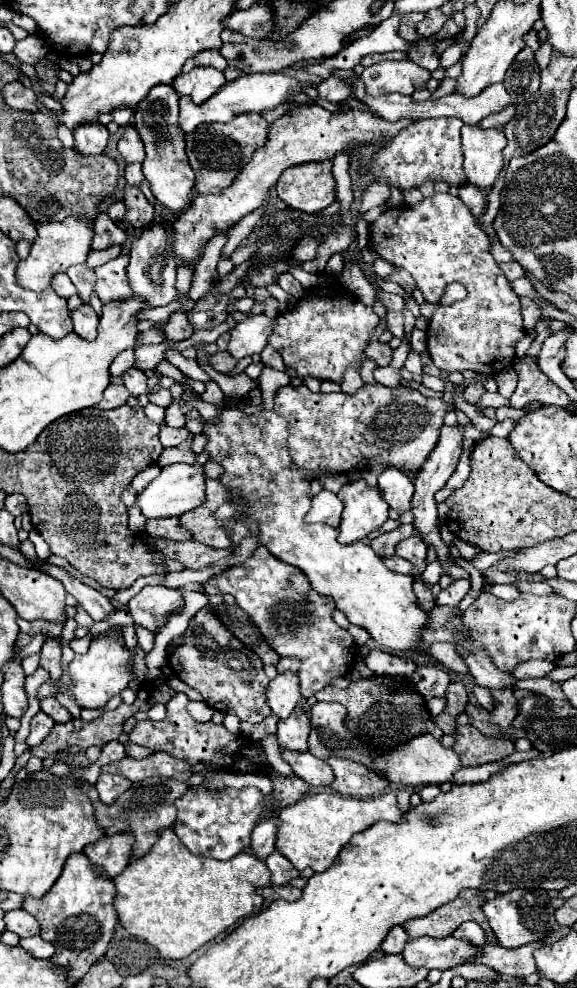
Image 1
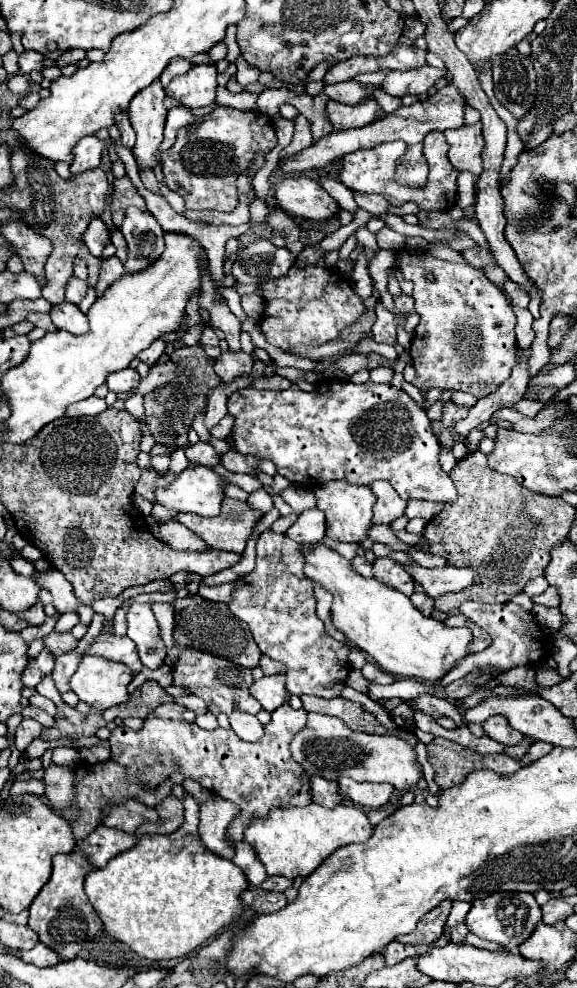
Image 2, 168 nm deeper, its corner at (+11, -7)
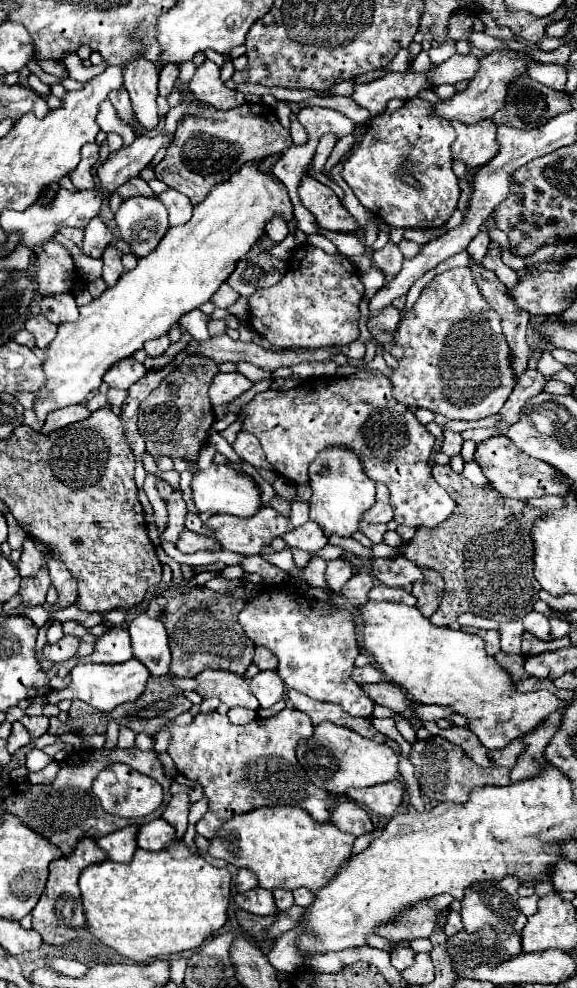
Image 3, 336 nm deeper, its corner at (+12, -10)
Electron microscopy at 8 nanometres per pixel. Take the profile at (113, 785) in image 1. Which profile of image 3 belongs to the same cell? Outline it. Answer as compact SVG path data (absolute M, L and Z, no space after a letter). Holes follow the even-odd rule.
M155 818L143 824L137 832L137 844L139 848L145 848L145 850L161 850L175 840L177 840L175 830L163 818Z

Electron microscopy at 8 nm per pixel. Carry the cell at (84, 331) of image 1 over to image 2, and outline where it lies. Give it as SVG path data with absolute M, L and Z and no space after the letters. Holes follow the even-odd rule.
M64 301L60 305L54 305L50 309L50 317L52 317L52 323L58 329L66 329L66 331L70 331L74 335L82 335L84 331L88 331L86 315L74 303Z

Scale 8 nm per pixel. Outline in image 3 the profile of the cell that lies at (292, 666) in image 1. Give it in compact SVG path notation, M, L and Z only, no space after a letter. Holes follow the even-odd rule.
M255 648L255 666L259 670L277 670L277 658L267 648Z

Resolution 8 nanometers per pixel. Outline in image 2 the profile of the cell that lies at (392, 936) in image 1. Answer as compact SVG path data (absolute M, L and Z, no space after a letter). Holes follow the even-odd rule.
M392 941L386 945L384 949L384 959L386 959L386 965L396 965L408 957L414 957L416 955L416 949L412 945L402 945L398 941Z

